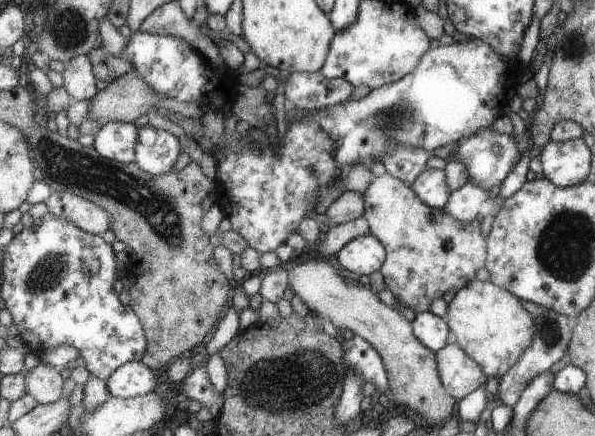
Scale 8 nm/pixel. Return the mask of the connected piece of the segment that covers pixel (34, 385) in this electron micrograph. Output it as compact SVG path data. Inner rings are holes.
M39 361L33 368L25 370L25 390L39 404L49 404L57 401L61 396L63 381L59 375L60 367L51 366Z

